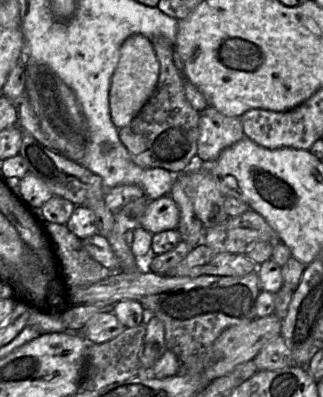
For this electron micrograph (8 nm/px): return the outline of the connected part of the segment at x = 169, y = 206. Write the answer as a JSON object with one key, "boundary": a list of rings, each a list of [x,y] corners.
{"boundary":[[[164,195],[151,200],[142,216],[140,227],[152,234],[165,230],[176,229],[179,223],[180,212],[174,199]]]}

